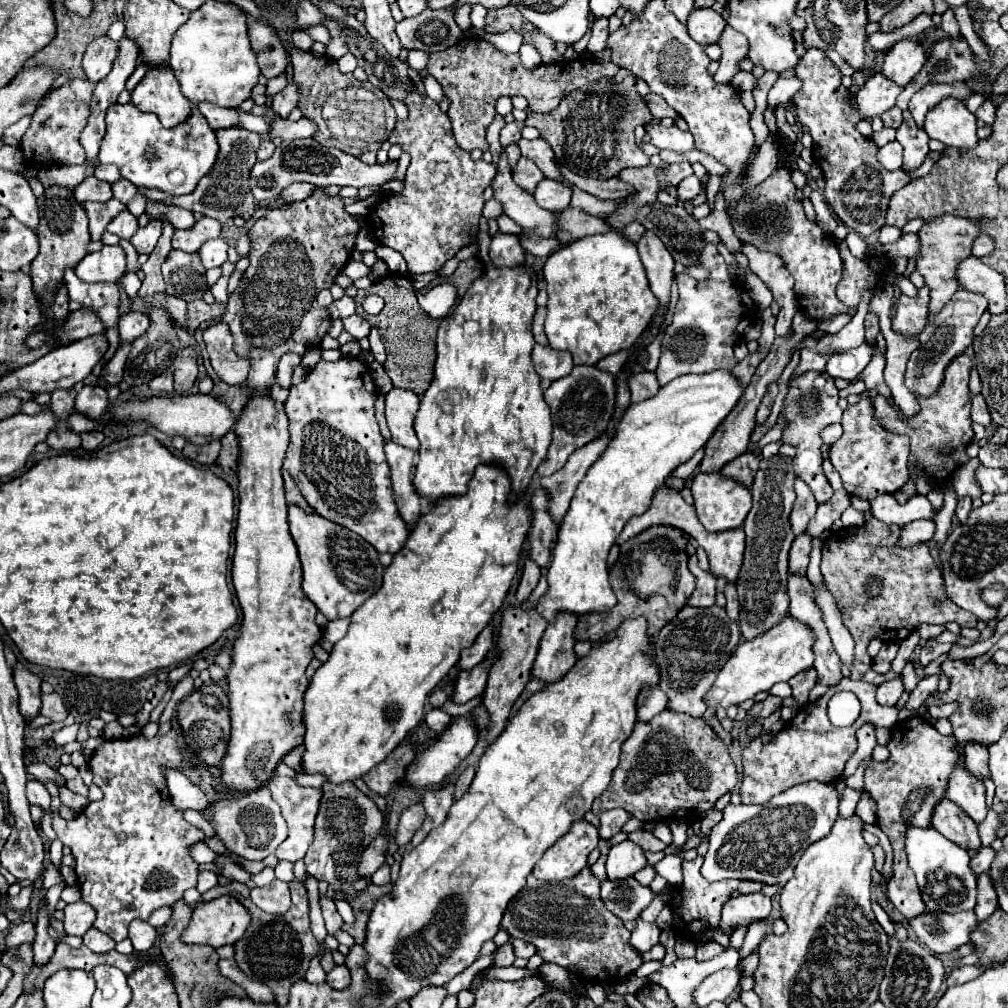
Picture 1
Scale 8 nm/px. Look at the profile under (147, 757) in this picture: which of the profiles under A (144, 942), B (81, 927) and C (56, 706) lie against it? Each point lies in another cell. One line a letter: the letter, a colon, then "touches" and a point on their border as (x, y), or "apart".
A: touches (132, 921)
B: touches (93, 909)
C: apart

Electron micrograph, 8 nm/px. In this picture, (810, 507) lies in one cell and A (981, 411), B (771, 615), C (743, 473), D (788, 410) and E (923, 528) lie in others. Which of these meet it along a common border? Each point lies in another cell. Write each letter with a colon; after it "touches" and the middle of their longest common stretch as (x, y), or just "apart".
A: apart
B: touches (792, 507)
C: apart
D: touches (809, 489)
E: apart

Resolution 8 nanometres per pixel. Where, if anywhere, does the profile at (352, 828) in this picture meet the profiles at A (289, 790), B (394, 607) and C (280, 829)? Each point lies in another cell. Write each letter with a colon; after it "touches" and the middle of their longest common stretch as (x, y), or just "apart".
A: touches (313, 824)
B: touches (339, 783)
C: apart

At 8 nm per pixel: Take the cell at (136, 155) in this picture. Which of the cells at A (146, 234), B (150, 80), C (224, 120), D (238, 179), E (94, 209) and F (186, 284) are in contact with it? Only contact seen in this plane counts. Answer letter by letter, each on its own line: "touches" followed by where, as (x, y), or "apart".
A: apart
B: touches (159, 118)
C: touches (205, 118)
D: touches (197, 182)
E: apart
F: apart

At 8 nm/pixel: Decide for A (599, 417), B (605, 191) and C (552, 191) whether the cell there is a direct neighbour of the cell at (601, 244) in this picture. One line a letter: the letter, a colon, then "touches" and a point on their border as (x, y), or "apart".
A: touches (585, 364)
B: apart
C: apart

